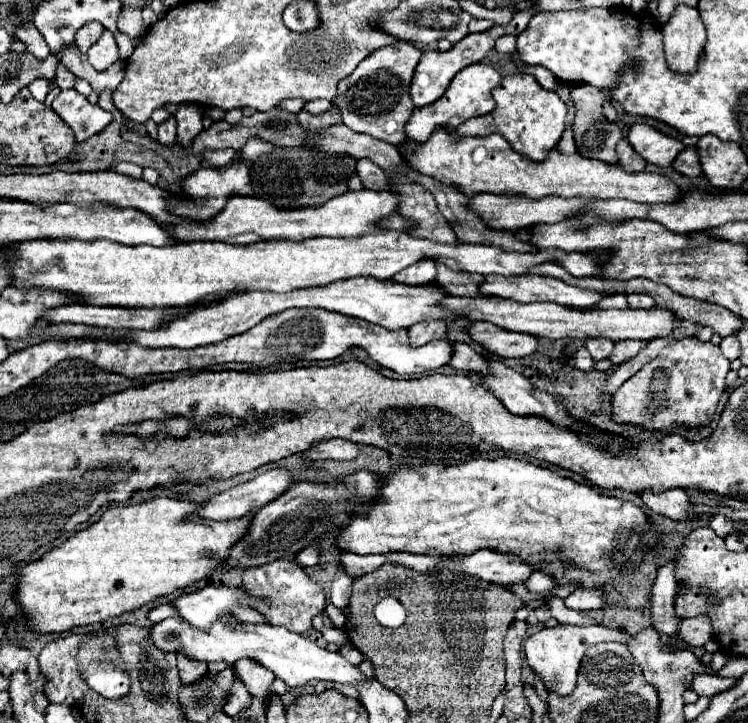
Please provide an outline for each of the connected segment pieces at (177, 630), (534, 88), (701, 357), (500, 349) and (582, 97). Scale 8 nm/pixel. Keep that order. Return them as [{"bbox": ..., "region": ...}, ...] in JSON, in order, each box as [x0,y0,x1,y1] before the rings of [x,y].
[{"bbox":[149,618,367,688],"region":[[[165,618],[149,628],[149,636],[153,638],[153,644],[159,650],[175,652],[175,654],[181,652],[197,662],[227,662],[231,666],[231,662],[237,662],[241,658],[255,660],[261,666],[269,668],[289,688],[303,686],[309,680],[331,680],[351,686],[357,686],[359,682],[367,680],[367,676],[359,670],[359,666],[353,666],[341,654],[319,648],[307,636],[289,632],[283,626],[273,626],[273,624],[231,626],[225,622],[215,622],[209,630],[197,630],[195,626],[189,626],[189,622],[185,620]]]},{"bbox":[457,74,567,162],"region":[[[513,74],[505,76],[499,86],[493,90],[493,98],[497,98],[497,108],[485,116],[469,118],[461,126],[457,126],[457,136],[489,136],[501,134],[515,152],[527,156],[533,162],[543,162],[549,152],[557,146],[563,130],[565,130],[565,114],[567,106],[559,100],[553,90],[545,90],[537,84],[537,80],[529,74]]]},{"bbox":[611,336,729,432],"region":[[[693,336],[671,342],[655,360],[647,362],[613,394],[611,420],[619,424],[635,424],[649,432],[669,432],[675,426],[709,426],[717,410],[717,402],[725,390],[727,372],[729,360],[721,354],[719,346],[699,342]]]},{"bbox":[469,322,537,358],"region":[[[473,322],[469,326],[469,336],[483,350],[497,358],[523,358],[537,348],[537,338],[531,334],[509,332],[491,322]]]},{"bbox":[571,84,623,164],"region":[[[579,84],[579,86],[571,88],[571,100],[577,108],[577,116],[575,116],[575,124],[573,124],[577,154],[581,154],[583,158],[593,158],[593,160],[601,160],[607,164],[617,164],[615,146],[623,138],[623,134],[617,124],[607,122],[601,114],[601,104],[607,100],[605,92],[599,92],[597,88],[593,88],[589,84]]]}]

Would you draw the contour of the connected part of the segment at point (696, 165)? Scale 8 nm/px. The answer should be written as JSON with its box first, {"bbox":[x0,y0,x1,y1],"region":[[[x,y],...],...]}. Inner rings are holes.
{"bbox":[673,148,701,176],"region":[[[685,148],[673,162],[673,168],[679,172],[679,174],[685,174],[685,176],[701,176],[701,162],[699,162],[699,154],[695,148]]]}

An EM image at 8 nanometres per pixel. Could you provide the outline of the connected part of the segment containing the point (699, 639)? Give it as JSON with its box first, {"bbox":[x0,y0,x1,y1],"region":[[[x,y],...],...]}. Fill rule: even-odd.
{"bbox":[675,616,713,646],"region":[[[701,616],[699,618],[689,618],[689,620],[681,622],[675,636],[689,646],[703,646],[707,640],[713,638],[711,622],[709,622],[709,618],[701,618]]]}

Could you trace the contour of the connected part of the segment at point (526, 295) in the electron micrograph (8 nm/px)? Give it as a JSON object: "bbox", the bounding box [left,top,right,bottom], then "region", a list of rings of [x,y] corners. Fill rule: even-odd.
{"bbox":[481,274,607,308],"region":[[[527,274],[521,278],[513,278],[513,276],[487,276],[485,282],[481,284],[481,292],[485,296],[499,296],[499,298],[509,298],[509,300],[517,300],[517,302],[537,302],[537,300],[547,300],[547,302],[557,302],[561,306],[569,306],[569,308],[593,308],[597,306],[597,302],[607,296],[603,292],[597,290],[589,290],[589,288],[577,288],[571,284],[565,284],[559,278],[549,278],[549,276],[535,276],[535,274]]]}

